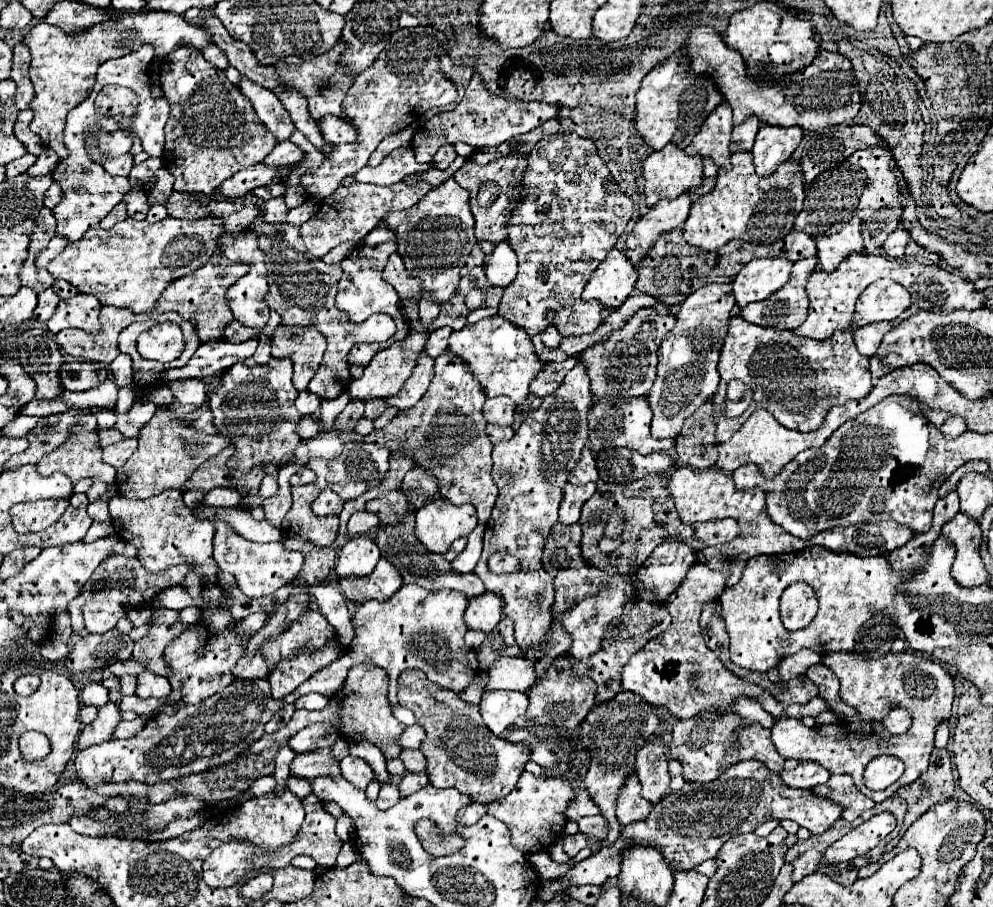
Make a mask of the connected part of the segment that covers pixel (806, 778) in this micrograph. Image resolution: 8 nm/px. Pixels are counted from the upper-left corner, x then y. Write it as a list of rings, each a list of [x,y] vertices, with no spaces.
[[[815,761],[799,763],[799,767],[789,773],[781,771],[783,783],[787,787],[795,787],[795,789],[813,789],[817,785],[823,785],[829,777],[831,777],[831,773],[825,767],[819,767],[819,763],[815,763]]]

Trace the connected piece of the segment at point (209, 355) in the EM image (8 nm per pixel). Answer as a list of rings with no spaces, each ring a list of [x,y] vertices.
[[[249,339],[249,341],[243,341],[239,345],[235,343],[229,343],[229,341],[217,341],[217,343],[203,343],[195,355],[191,357],[191,361],[185,365],[185,367],[177,367],[177,369],[165,369],[163,373],[159,373],[159,377],[155,379],[161,379],[161,381],[181,381],[181,379],[205,379],[205,377],[211,377],[215,375],[217,371],[225,371],[229,369],[231,365],[235,365],[237,361],[243,361],[247,357],[251,357],[255,353],[255,347],[257,347],[257,339]]]

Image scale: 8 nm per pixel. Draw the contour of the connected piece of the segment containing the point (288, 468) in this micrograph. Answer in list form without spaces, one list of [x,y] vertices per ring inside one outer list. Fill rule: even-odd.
[[[287,463],[285,467],[279,469],[279,491],[277,495],[269,497],[263,501],[263,509],[265,509],[265,519],[269,523],[273,523],[273,527],[281,527],[281,521],[285,517],[285,513],[291,507],[291,485],[289,485],[289,477],[297,471],[299,467],[293,463]]]

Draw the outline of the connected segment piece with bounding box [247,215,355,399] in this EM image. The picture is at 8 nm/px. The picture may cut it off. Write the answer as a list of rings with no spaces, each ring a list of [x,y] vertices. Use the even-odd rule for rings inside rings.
[[[259,215],[253,223],[249,223],[247,231],[257,235],[257,245],[267,253],[269,267],[269,293],[267,303],[269,309],[275,309],[283,317],[283,325],[289,325],[293,333],[301,325],[311,325],[327,337],[327,351],[319,365],[319,371],[311,379],[311,393],[321,399],[335,399],[345,393],[349,385],[349,361],[347,355],[355,345],[355,335],[351,333],[351,319],[343,311],[335,307],[337,283],[341,279],[341,265],[327,265],[325,261],[309,255],[299,235],[299,227],[289,223],[267,223],[263,215]]]

